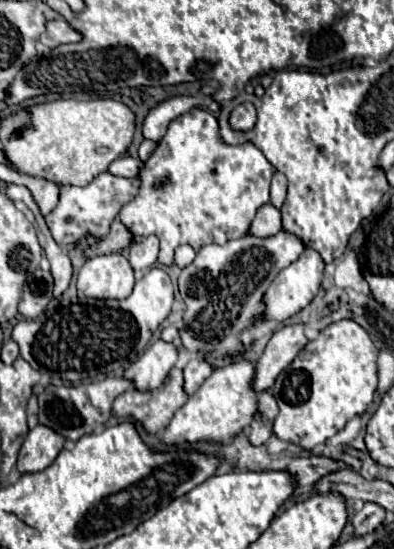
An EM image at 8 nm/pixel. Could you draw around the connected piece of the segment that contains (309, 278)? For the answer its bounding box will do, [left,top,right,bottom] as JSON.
[261,251,325,321]

